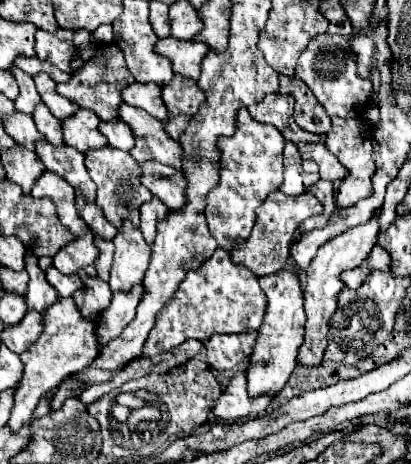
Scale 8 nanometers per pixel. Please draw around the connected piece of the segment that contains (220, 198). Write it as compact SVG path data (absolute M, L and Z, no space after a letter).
M246 108L238 110L236 134L220 138L218 146L222 152L220 160L220 184L208 194L206 218L208 228L220 248L230 250L232 244L248 240L256 222L254 210L266 200L272 190L282 184L282 152L284 136L272 124L260 124L252 120Z

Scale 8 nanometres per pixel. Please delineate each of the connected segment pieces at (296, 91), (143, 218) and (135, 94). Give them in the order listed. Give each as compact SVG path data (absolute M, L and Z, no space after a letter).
M280 76L280 88L278 94L290 94L296 100L294 106L294 118L300 128L312 134L326 134L330 128L330 118L324 112L322 106L318 106L316 96L312 96L312 90L298 78Z
M156 196L140 206L140 230L148 244L152 244L152 238L156 236L156 222L162 220L166 214L168 208L164 208L164 202L156 200Z
M134 82L128 88L122 90L122 100L134 108L140 108L144 112L148 112L150 116L164 120L168 116L162 98L160 98L162 86L160 84L140 84Z

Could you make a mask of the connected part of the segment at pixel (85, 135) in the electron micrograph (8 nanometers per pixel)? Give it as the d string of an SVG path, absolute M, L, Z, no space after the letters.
M80 108L68 120L62 120L62 136L64 144L76 148L78 152L86 152L90 148L104 148L108 140L98 130L98 116Z

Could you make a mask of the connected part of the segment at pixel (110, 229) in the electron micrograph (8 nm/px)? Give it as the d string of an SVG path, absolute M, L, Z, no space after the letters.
M80 190L76 192L76 208L78 208L78 214L84 218L84 222L102 238L112 240L116 236L118 230L112 224L108 224L108 220L104 220L104 214L100 212L100 208L94 202L88 202Z

